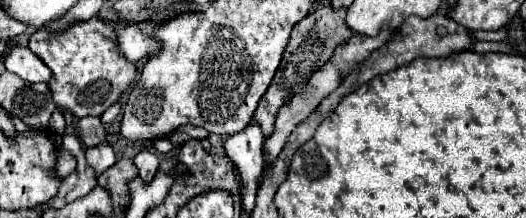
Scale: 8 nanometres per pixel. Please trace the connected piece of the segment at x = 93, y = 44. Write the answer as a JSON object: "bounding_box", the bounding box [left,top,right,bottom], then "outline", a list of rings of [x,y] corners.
{"bounding_box":[28,18,136,118],"outline":[[[100,18],[72,24],[56,34],[48,28],[40,28],[32,34],[28,48],[52,70],[48,86],[56,106],[68,108],[78,118],[100,116],[136,80],[136,66],[120,54],[114,26]]]}

